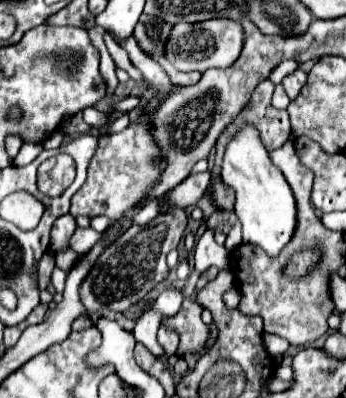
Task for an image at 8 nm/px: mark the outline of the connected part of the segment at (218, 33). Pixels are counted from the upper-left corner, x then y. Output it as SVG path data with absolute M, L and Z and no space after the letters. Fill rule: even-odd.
M216 18L196 24L176 24L166 44L166 58L182 72L206 72L210 68L232 66L244 48L244 28L240 22Z

